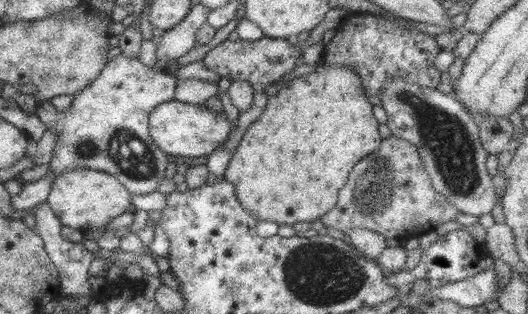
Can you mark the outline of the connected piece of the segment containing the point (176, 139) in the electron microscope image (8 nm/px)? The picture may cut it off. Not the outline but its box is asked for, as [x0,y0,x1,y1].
[148,99,232,159]

